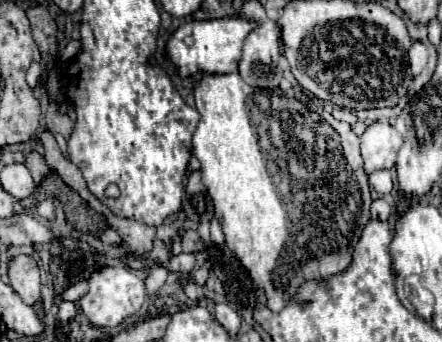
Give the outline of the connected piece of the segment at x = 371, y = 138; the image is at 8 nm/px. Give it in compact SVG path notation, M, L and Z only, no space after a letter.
M388 121L372 123L360 139L362 139L364 171L368 175L378 169L392 169L394 167L402 137Z

